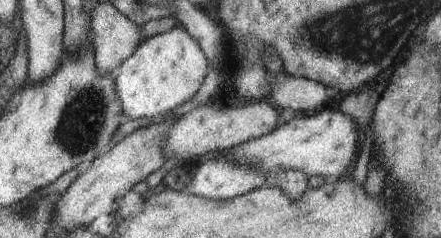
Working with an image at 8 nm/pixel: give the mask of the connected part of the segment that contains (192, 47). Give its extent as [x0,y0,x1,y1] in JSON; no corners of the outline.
[112,25,210,120]

